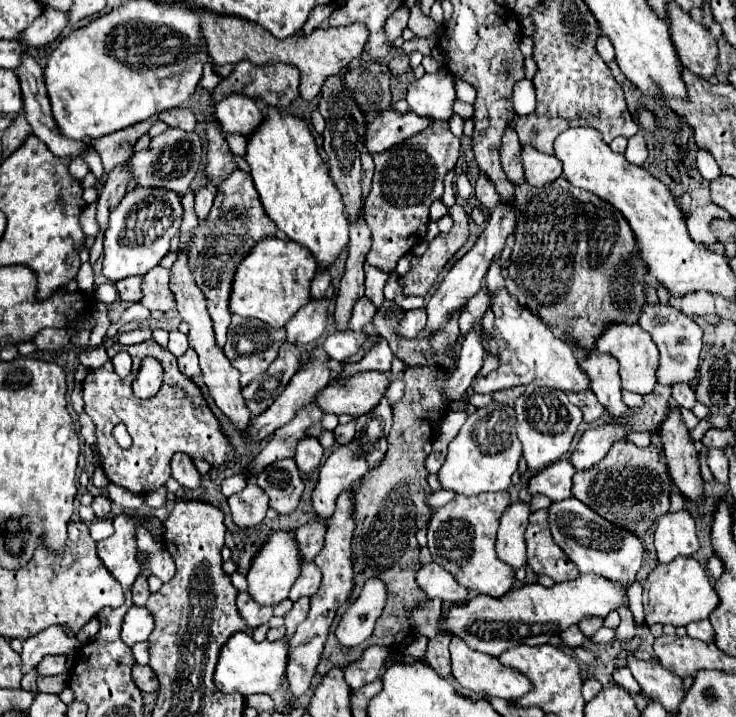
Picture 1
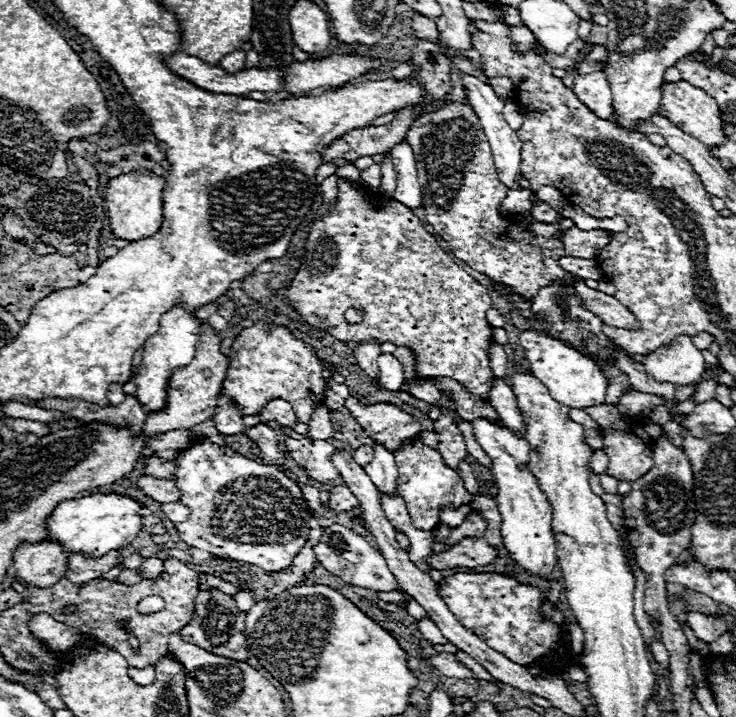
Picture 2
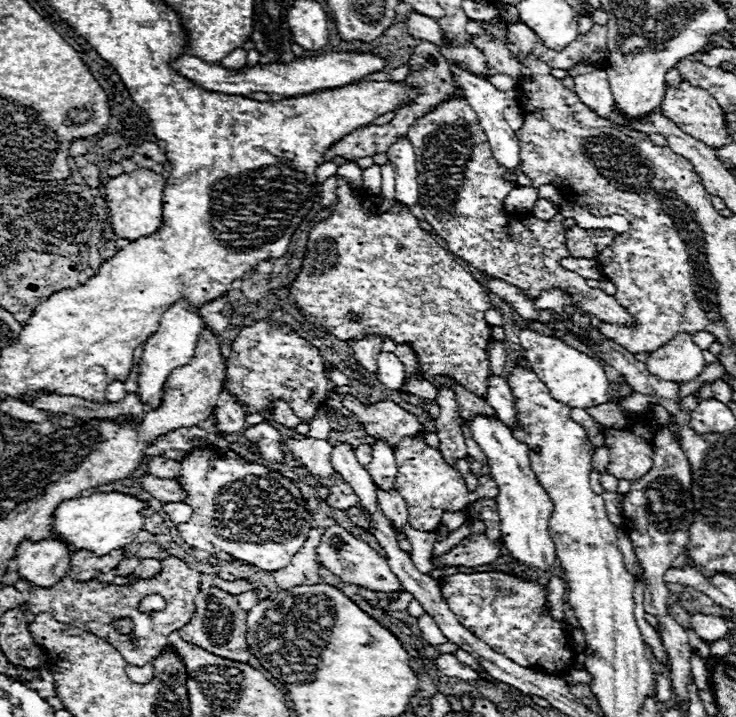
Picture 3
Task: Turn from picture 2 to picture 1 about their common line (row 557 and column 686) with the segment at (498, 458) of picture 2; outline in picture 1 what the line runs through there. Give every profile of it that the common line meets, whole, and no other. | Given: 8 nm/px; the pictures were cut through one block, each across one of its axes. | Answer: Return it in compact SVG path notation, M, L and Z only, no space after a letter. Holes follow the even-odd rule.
M680 510L662 516L656 524L654 546L660 562L672 562L676 556L692 556L700 548L692 514Z

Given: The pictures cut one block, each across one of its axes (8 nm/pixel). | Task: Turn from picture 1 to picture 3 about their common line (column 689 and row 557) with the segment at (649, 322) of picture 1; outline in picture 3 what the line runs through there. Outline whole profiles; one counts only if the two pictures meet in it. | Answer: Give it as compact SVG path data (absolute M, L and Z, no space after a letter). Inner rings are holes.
M342 526L326 528L326 532L322 534L320 544L316 548L316 556L318 556L318 562L326 570L340 576L348 584L356 584L356 586L362 586L362 588L368 588L374 592L402 592L402 586L400 586L398 578L390 572L386 560L374 548L370 548L364 540L350 534Z

